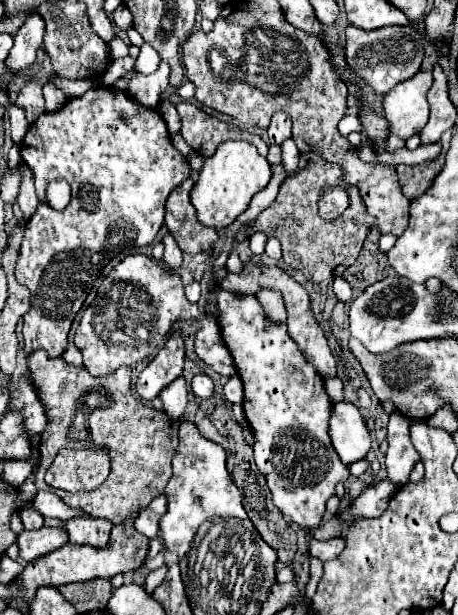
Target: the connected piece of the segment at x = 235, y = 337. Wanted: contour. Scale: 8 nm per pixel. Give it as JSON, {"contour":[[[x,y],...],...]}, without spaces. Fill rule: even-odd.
{"contour":[[[212,290],[206,312],[220,312],[222,338],[234,358],[244,384],[244,410],[254,432],[254,460],[266,476],[272,502],[278,510],[302,528],[318,528],[326,500],[334,496],[338,482],[350,478],[328,436],[332,402],[324,390],[324,380],[288,336],[286,326],[270,324],[256,296],[232,296]]]}

